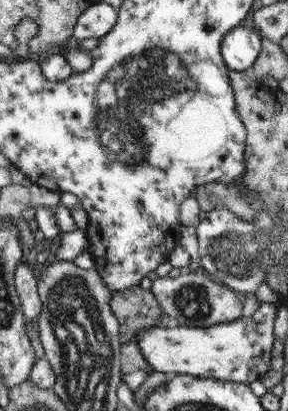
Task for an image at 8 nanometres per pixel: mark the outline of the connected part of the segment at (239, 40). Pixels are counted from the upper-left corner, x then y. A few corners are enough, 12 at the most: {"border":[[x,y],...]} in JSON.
{"border":[[234,27],[222,39],[226,66],[250,71],[263,36]]}

